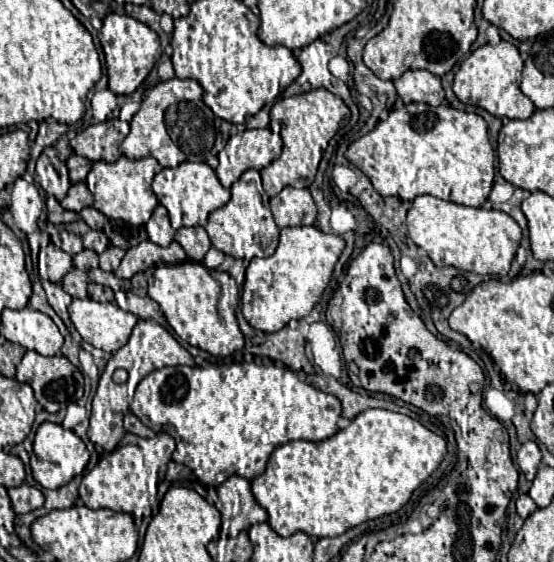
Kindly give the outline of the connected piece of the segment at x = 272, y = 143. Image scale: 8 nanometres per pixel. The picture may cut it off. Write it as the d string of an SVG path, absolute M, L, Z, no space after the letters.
M271 119L269 125L265 128L247 129L247 131L241 131L241 133L233 135L233 137L227 141L225 149L218 154L219 164L217 169L215 169L215 173L217 173L217 177L219 177L219 181L221 181L221 185L223 185L223 187L231 187L247 169L250 169L248 171L257 171L255 183L257 183L257 189L261 194L261 201L268 206L270 198L263 189L261 176L258 171L261 171L263 167L267 167L273 159L277 159L277 157L281 155L283 141L281 141L280 128L280 123Z

